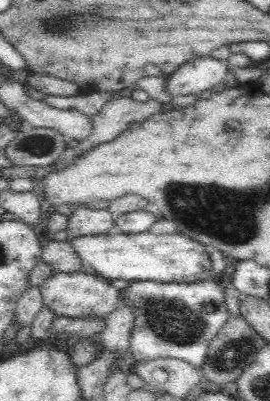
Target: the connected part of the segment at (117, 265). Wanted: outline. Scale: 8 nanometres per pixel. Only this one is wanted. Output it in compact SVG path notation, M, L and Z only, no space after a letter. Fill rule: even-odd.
M115 231L102 235L82 235L82 237L70 238L78 257L83 260L86 270L98 274L108 280L127 281L154 281L160 283L194 283L203 280L210 280L213 277L210 254L203 243L190 239L185 233L176 231L171 234L154 234L151 232L124 233Z

